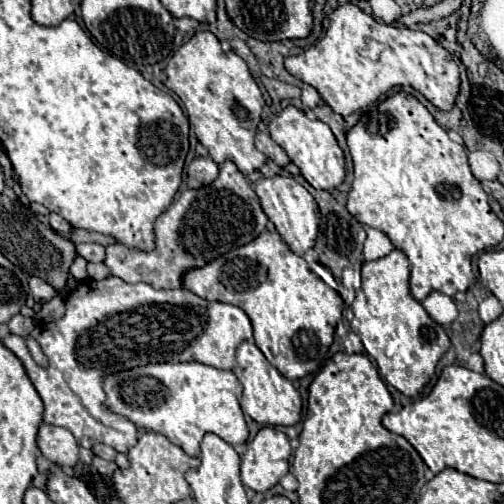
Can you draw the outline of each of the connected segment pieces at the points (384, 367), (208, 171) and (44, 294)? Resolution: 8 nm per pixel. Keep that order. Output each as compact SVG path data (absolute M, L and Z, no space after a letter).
M393 249L387 257L377 261L363 263L363 285L351 305L355 315L351 331L359 335L367 355L375 359L379 375L389 385L407 397L419 397L435 373L437 361L449 349L449 337L443 327L427 315L423 305L413 299L409 275L409 259L399 249Z
M197 157L187 167L187 185L191 189L201 189L203 185L213 183L217 173L219 173L219 165L211 157Z
M31 277L29 279L29 287L31 287L31 293L33 293L37 303L47 303L57 295L57 291L47 281L43 281L39 277Z

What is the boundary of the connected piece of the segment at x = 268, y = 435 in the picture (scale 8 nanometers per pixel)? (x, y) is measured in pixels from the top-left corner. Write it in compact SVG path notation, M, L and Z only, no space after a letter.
M263 427L241 457L241 481L253 491L265 493L289 471L289 439L283 431Z

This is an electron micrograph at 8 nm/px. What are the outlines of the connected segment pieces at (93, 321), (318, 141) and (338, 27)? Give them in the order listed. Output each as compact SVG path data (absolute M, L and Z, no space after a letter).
M107 277L103 281L89 281L89 283L81 281L79 287L71 291L69 297L65 299L65 315L59 321L37 325L31 337L41 345L49 361L47 369L35 363L33 355L27 349L25 337L9 333L1 341L9 351L13 351L23 361L23 367L31 383L35 385L39 397L43 399L45 403L43 421L49 425L69 429L81 447L91 449L95 443L105 443L119 453L127 453L133 445L137 445L139 429L135 427L133 421L107 409L103 391L105 377L147 363L185 363L185 361L197 361L203 365L211 365L215 369L231 371L237 365L235 349L239 347L239 343L253 339L253 327L247 313L241 307L203 299L187 289L165 291L165 289L153 289L149 283L129 285L119 277Z
M289 105L275 119L269 121L269 131L271 131L271 139L285 149L289 159L301 169L301 175L307 179L311 187L319 191L319 189L333 189L343 183L345 157L331 129L325 123L321 123L319 119L309 119L301 109Z
M345 3L331 13L327 35L299 55L285 59L285 69L315 87L339 115L366 111L391 87L413 87L435 107L449 111L459 93L459 67L451 53L423 31L375 21L357 5Z

